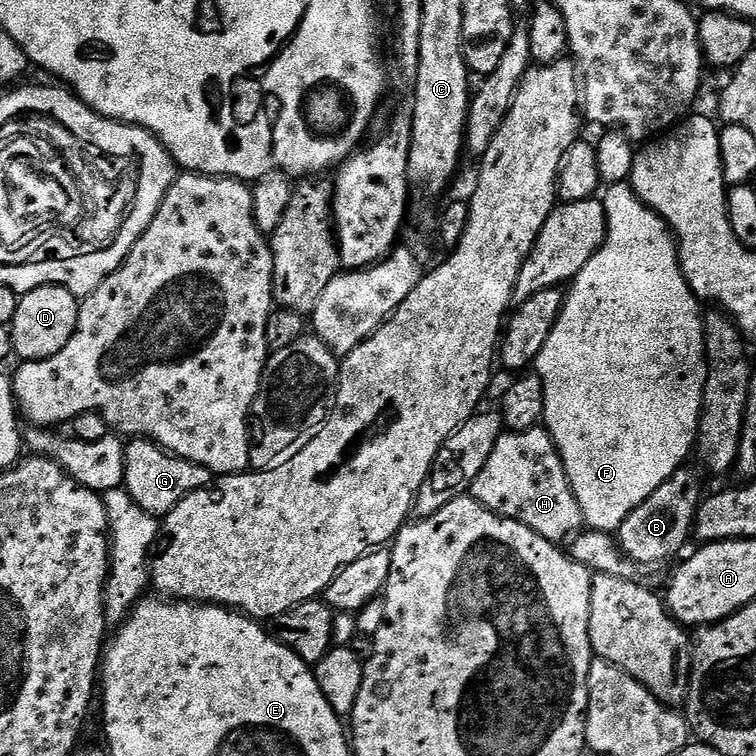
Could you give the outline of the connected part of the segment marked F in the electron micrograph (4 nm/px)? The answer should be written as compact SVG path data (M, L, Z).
M625 182L623 184L609 184L606 191L608 193L602 196L602 203L606 210L606 218L608 219L608 233L604 235L604 245L594 254L594 258L590 258L590 262L586 262L586 266L582 266L580 273L576 275L576 279L571 281L570 287L567 289L564 297L564 306L560 309L560 317L556 320L554 330L550 330L550 334L546 338L546 346L542 346L542 350L538 354L534 365L535 375L540 377L542 386L544 387L544 418L542 421L543 427L548 429L548 433L554 438L554 442L558 446L558 454L564 463L564 469L568 475L570 486L574 490L574 494L578 498L578 506L584 515L585 525L589 529L606 532L609 534L619 533L622 522L631 512L638 506L642 506L642 502L646 502L646 498L650 498L650 494L654 494L654 490L658 490L658 486L662 486L662 482L666 482L666 478L670 478L670 474L674 474L685 463L684 460L690 456L690 449L695 445L696 432L700 429L700 407L702 406L702 394L704 393L704 373L706 365L704 362L704 321L702 319L701 301L697 300L696 296L690 290L690 286L686 282L686 278L680 269L680 250L676 247L676 238L672 235L672 230L669 228L668 223L662 219L655 212L653 208L648 208L636 197L636 192L633 190L631 183Z

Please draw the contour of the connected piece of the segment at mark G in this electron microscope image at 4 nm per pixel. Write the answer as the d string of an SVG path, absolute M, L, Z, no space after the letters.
M132 438L124 445L124 491L146 510L146 514L163 518L190 494L209 487L213 483L214 474L206 466L183 460L171 452L155 444L152 440Z

